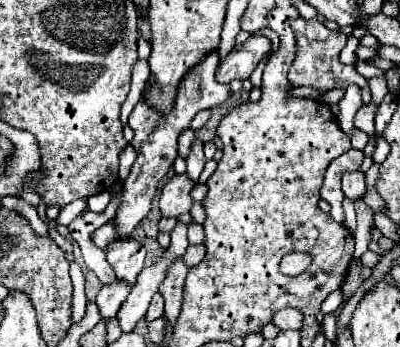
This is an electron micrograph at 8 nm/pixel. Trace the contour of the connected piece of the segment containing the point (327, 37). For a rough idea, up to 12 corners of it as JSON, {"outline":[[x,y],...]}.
{"outline":[[319,19],[291,23],[297,57],[289,81],[329,91],[369,81],[339,63],[347,35]]}

